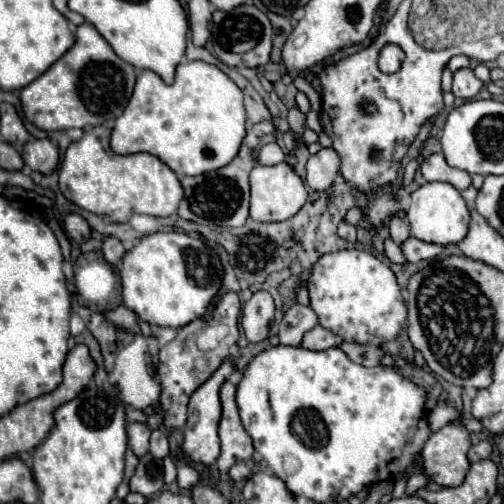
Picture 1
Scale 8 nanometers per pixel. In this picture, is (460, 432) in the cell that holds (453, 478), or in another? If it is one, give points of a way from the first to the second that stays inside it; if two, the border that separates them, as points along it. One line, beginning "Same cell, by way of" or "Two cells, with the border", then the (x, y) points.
Same cell, by way of (458, 456)

